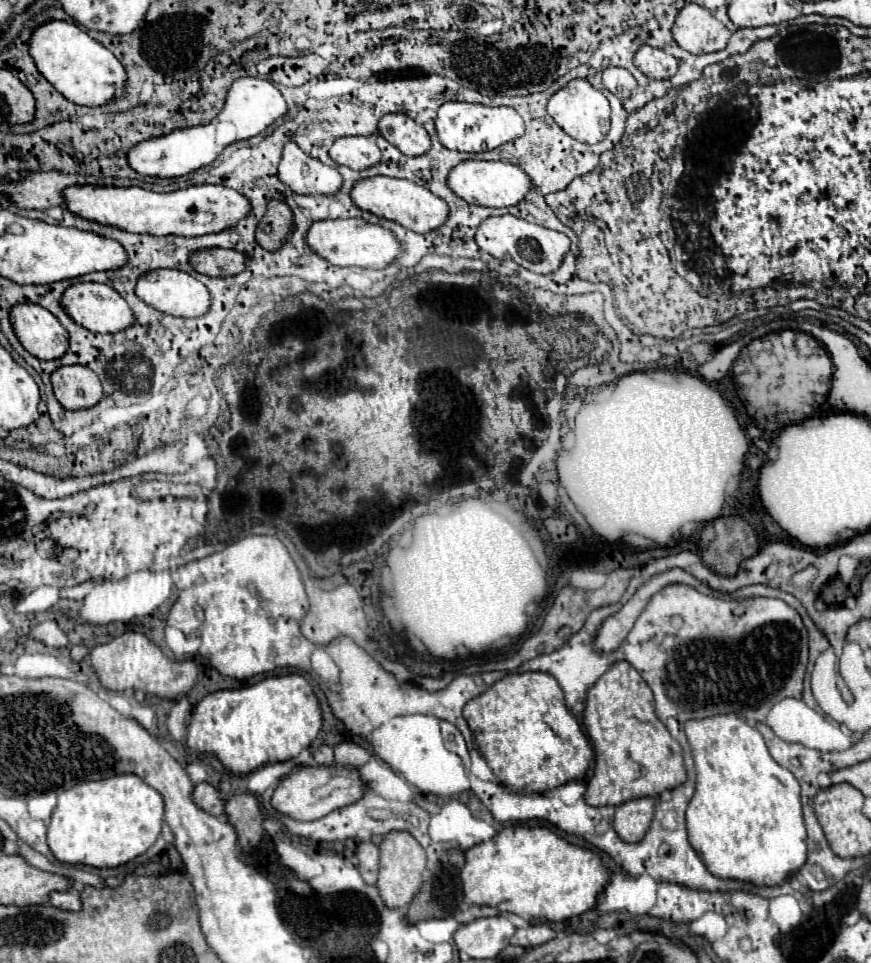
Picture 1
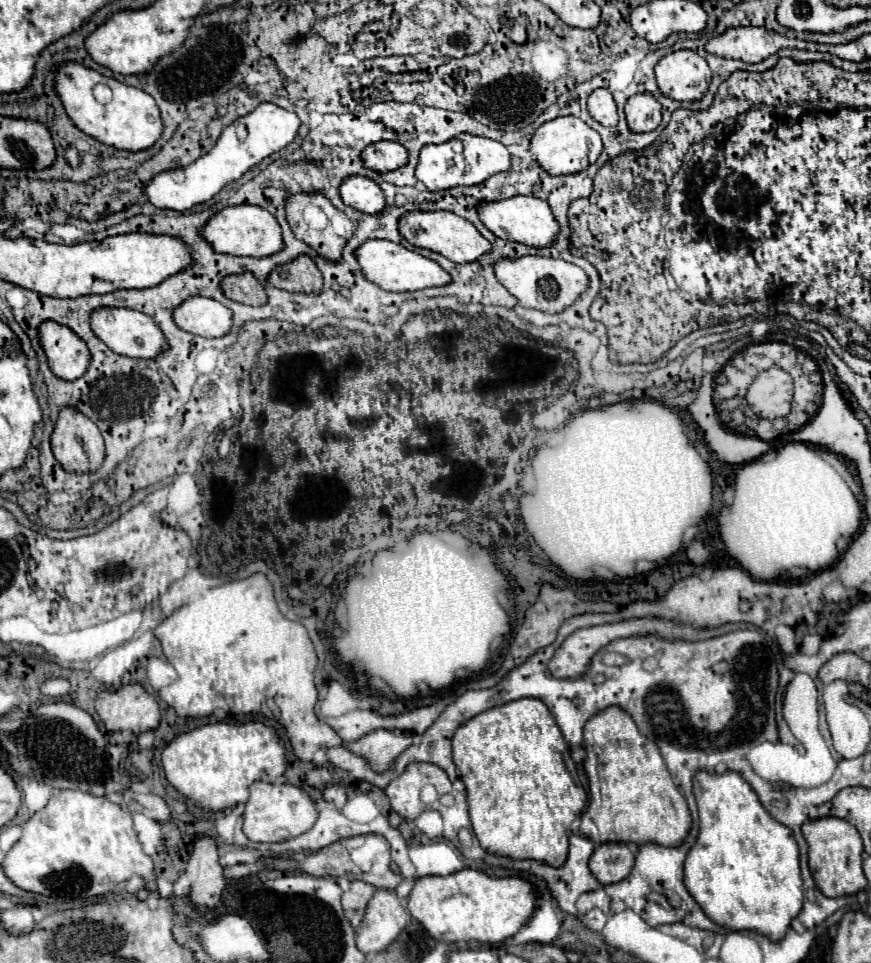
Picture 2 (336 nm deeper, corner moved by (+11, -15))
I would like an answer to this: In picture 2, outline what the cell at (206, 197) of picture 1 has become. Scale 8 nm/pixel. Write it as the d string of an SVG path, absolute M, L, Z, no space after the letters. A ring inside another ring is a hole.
M240 204L240 206L228 206L220 212L216 212L202 228L200 236L208 240L214 252L222 254L232 254L232 256L270 256L282 250L282 234L276 218L260 208L260 206L250 206L250 204Z

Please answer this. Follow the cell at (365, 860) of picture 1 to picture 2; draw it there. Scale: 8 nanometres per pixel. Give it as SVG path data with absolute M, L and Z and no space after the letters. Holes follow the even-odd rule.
M352 880L350 882L350 890L346 890L342 894L342 908L346 918L350 920L350 924L356 928L362 918L364 918L364 908L368 904L368 900L372 898L372 894L376 892L376 888L372 884L366 884L362 880Z

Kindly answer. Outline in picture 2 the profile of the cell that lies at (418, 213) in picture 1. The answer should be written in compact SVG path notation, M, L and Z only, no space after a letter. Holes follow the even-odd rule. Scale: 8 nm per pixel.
M446 210L406 212L400 218L398 228L400 228L400 236L406 238L412 246L438 252L444 258L448 258L452 262L458 262L458 264L474 262L478 256L482 256L482 254L486 254L490 250L490 242L468 220L456 216L454 212L446 212Z

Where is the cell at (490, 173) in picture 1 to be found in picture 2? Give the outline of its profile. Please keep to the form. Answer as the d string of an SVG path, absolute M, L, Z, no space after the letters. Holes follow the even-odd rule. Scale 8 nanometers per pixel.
M512 196L506 200L498 200L498 202L488 202L482 200L478 204L478 216L482 220L482 224L496 234L502 240L512 240L512 242L522 242L528 246L550 246L556 232L558 232L558 222L554 220L548 202L536 198L536 196Z

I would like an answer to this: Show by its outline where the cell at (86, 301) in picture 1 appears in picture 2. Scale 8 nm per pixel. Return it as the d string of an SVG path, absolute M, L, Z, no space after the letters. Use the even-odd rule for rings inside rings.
M98 308L90 316L92 332L114 352L130 358L154 358L166 348L166 338L160 328L142 312L130 308Z

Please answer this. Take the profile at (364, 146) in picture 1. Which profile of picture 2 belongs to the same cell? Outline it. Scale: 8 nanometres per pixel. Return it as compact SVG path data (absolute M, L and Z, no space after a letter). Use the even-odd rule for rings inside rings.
M348 176L348 180L342 180L340 196L346 206L366 214L380 214L384 210L384 194L380 186L366 176Z

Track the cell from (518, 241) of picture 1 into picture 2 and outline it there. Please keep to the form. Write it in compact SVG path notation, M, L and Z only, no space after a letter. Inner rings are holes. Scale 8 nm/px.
M522 256L516 260L500 258L494 264L494 274L504 284L512 296L518 298L518 302L526 308L536 308L548 314L562 312L566 306L570 306L588 286L588 276L582 268L576 264L570 264L560 258L546 258L546 256Z

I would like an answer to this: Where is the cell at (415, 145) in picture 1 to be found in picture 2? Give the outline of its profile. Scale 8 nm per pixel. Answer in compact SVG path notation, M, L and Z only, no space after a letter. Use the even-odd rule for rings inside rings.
M376 142L364 148L362 160L376 172L390 172L408 162L408 150L398 142Z

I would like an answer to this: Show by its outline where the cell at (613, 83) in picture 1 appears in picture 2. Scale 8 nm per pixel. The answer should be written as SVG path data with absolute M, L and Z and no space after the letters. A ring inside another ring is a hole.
M598 88L588 96L588 112L602 126L618 124L618 108L608 88Z

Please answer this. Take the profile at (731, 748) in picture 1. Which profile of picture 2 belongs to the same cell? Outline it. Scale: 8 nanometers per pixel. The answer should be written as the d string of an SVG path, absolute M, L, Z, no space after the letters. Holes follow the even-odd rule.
M698 770L692 778L694 796L700 812L700 834L684 860L684 884L692 898L700 904L710 920L730 930L754 930L772 940L784 938L790 920L798 916L804 900L800 854L792 830L768 816L760 804L754 788L740 772L728 770L724 774Z

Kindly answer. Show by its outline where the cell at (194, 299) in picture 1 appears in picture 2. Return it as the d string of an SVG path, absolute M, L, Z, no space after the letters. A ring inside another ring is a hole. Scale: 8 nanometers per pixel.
M192 296L172 310L174 324L190 334L216 338L228 334L232 326L232 312L220 302L204 296Z

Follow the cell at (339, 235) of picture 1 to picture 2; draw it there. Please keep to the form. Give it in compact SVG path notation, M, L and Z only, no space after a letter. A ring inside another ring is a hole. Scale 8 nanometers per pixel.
M366 240L362 246L354 252L360 270L366 280L374 282L386 292L408 292L408 290L422 290L430 286L442 286L450 282L450 276L432 260L406 250L400 244L388 242L388 240Z

